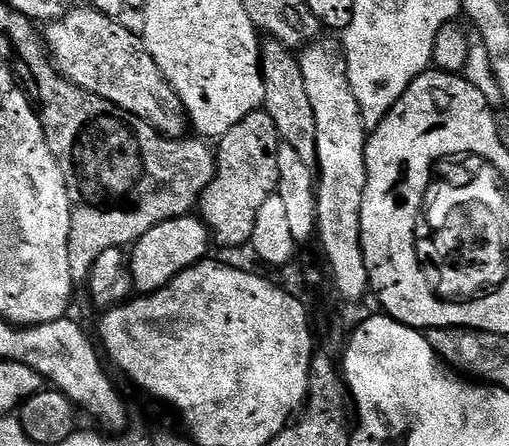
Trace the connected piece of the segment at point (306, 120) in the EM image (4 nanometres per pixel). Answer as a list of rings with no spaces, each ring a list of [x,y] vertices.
[[[266,42],[261,48],[261,76],[265,82],[265,106],[263,109],[269,114],[271,121],[275,121],[275,129],[282,144],[295,149],[295,153],[299,153],[299,157],[303,157],[303,161],[307,161],[311,165],[316,164],[317,134],[315,133],[315,115],[311,109],[311,97],[307,95],[307,81],[303,81],[300,58],[290,48],[284,47],[281,43]]]

